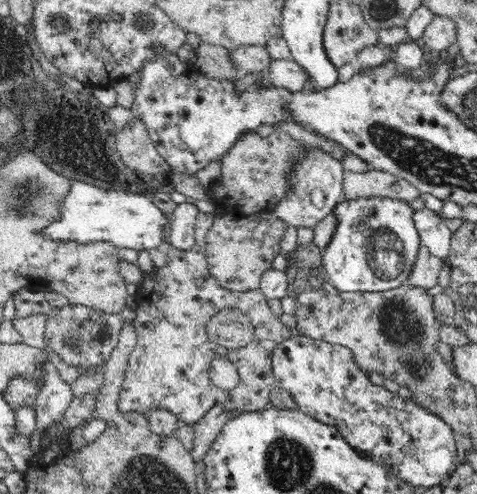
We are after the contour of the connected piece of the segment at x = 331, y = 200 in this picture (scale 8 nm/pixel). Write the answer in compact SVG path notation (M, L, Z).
M310 147L306 150L305 159L295 166L289 184L293 186L291 193L276 204L273 214L292 226L314 228L320 220L333 214L337 204L340 204L344 192L345 168L334 157Z

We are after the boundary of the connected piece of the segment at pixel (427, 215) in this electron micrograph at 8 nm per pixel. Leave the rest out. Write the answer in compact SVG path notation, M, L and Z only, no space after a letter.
M426 207L414 210L412 220L418 231L421 244L428 247L428 250L434 256L442 259L445 264L451 249L453 232L446 227L438 214Z

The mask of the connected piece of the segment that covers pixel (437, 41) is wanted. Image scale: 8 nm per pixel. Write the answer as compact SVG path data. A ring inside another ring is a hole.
M435 16L422 35L426 49L435 54L445 55L452 44L457 42L457 28L454 21L445 16Z

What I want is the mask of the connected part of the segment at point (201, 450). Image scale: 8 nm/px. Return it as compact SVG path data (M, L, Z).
M219 403L192 425L194 441L189 453L195 462L199 462L205 457L217 435L220 434L229 420L228 411L226 411L224 405Z

